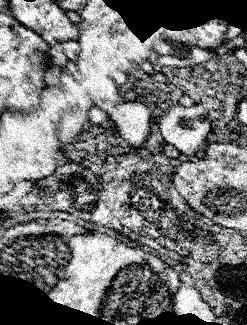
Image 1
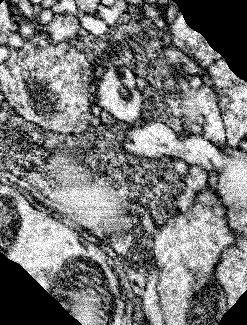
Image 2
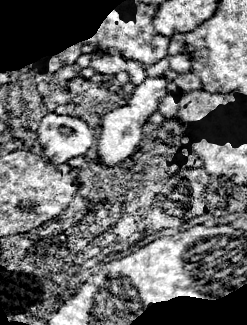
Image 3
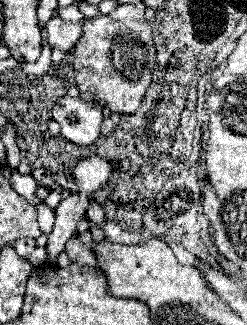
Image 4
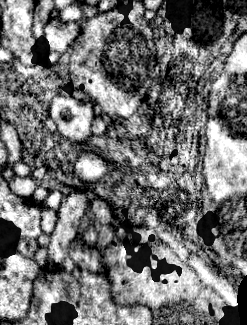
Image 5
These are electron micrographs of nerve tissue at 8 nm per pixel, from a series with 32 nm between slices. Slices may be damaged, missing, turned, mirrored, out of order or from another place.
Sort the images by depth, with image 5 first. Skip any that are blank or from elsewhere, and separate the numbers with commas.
5, 4, 1, 2, 3

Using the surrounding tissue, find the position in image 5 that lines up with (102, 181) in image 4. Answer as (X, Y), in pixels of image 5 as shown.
(102, 175)

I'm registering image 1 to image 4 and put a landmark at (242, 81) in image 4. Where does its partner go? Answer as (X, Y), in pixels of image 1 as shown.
(168, 296)

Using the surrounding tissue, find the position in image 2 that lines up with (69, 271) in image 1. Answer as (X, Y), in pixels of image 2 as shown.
(56, 272)

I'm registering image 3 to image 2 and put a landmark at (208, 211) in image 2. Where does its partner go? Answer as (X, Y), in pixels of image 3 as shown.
(201, 109)

